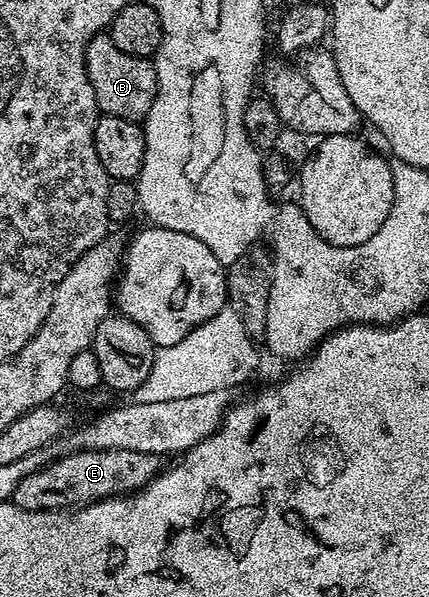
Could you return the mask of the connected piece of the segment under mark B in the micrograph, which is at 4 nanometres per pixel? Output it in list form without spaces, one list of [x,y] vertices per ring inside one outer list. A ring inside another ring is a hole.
[[[108,32],[99,33],[87,43],[85,52],[87,75],[95,91],[98,110],[104,115],[115,115],[138,123],[144,122],[151,111],[151,103],[157,94],[157,67],[150,58],[127,55],[119,51]]]

